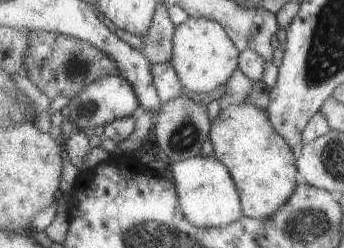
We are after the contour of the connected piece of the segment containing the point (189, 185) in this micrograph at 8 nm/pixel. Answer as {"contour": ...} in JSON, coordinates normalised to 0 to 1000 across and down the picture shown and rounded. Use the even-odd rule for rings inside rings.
{"contour":[[[616,613],[602,633],[558,633],[494,661],[529,847],[561,907],[578,915],[654,915],[686,895],[706,863],[701,798],[669,702],[669,681]]]}

